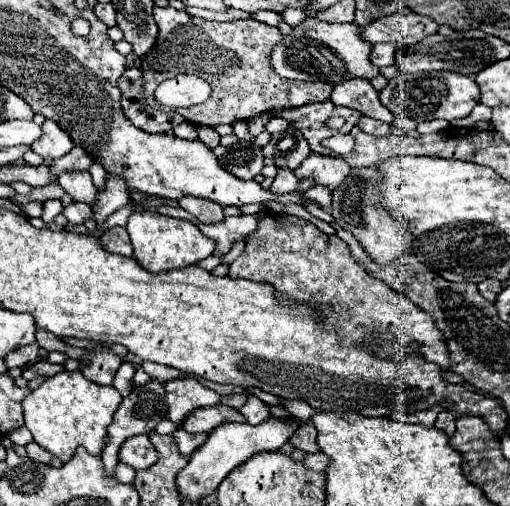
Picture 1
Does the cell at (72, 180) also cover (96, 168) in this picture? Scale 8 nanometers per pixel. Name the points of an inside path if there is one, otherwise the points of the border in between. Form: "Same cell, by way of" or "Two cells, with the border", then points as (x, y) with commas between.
Two cells, with the border (88, 169), (92, 176), (94, 185), (97, 188), (97, 191)

